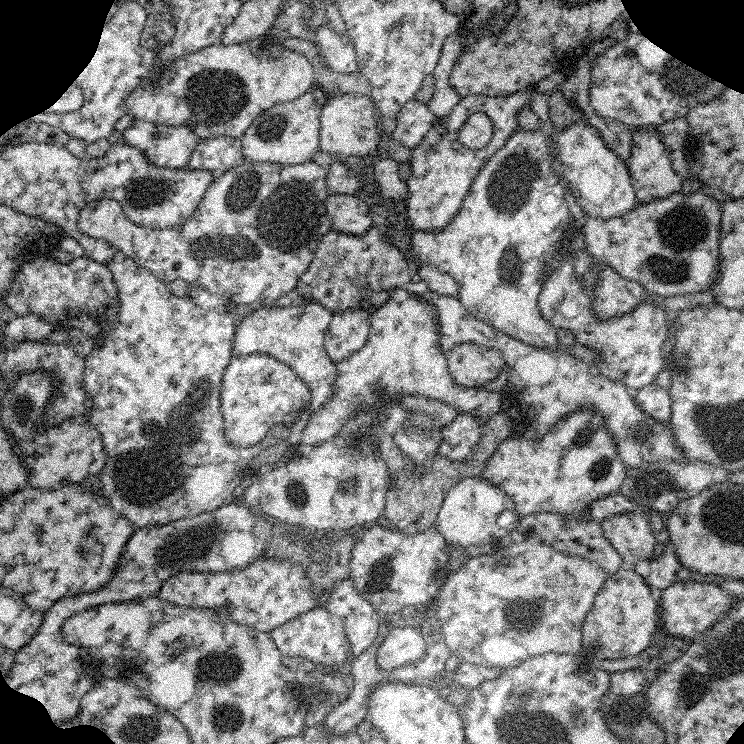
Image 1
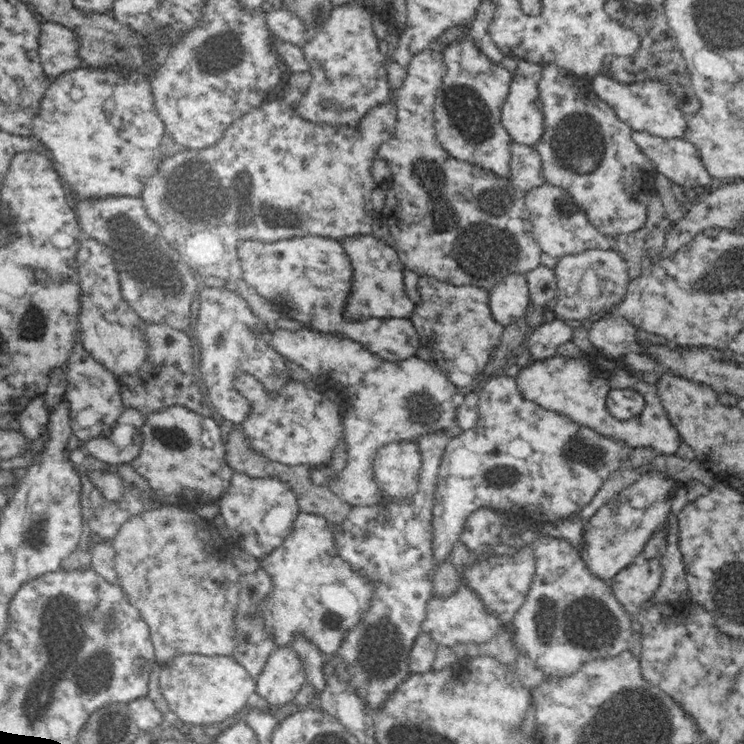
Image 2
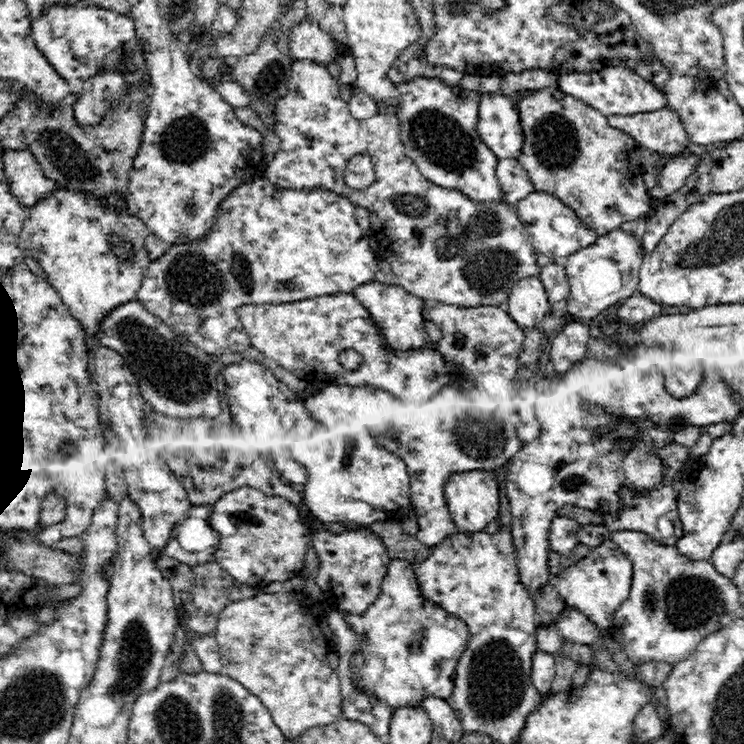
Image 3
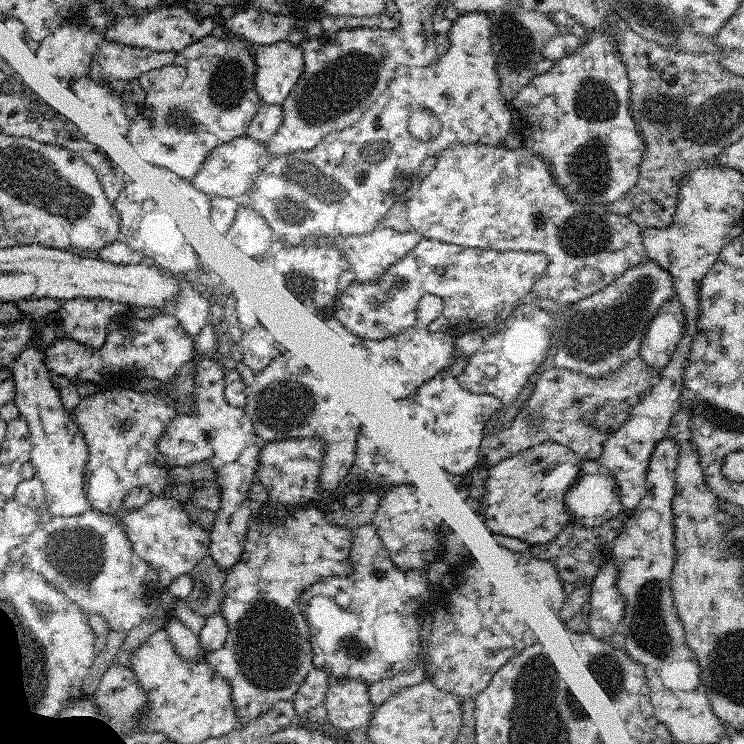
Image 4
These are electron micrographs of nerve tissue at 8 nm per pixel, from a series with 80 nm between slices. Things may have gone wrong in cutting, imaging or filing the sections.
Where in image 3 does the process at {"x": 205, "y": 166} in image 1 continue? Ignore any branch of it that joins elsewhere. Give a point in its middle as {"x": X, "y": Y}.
{"x": 517, "y": 185}

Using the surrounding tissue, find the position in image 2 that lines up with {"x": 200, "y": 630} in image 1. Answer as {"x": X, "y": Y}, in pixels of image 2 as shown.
{"x": 62, "y": 288}

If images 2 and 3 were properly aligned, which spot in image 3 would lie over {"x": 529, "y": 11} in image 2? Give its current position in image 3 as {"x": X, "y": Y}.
{"x": 475, "y": 25}

